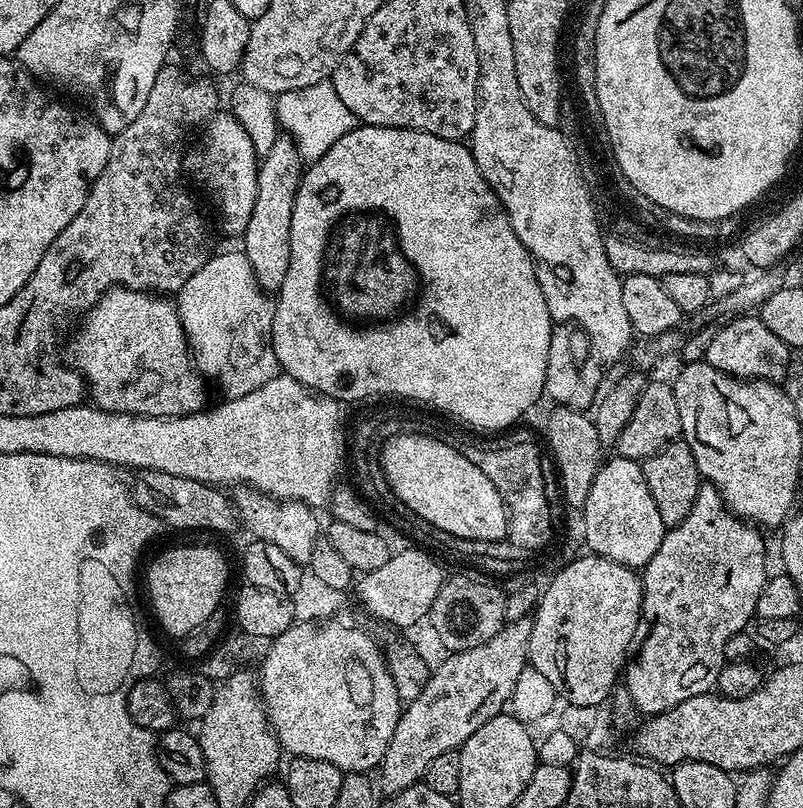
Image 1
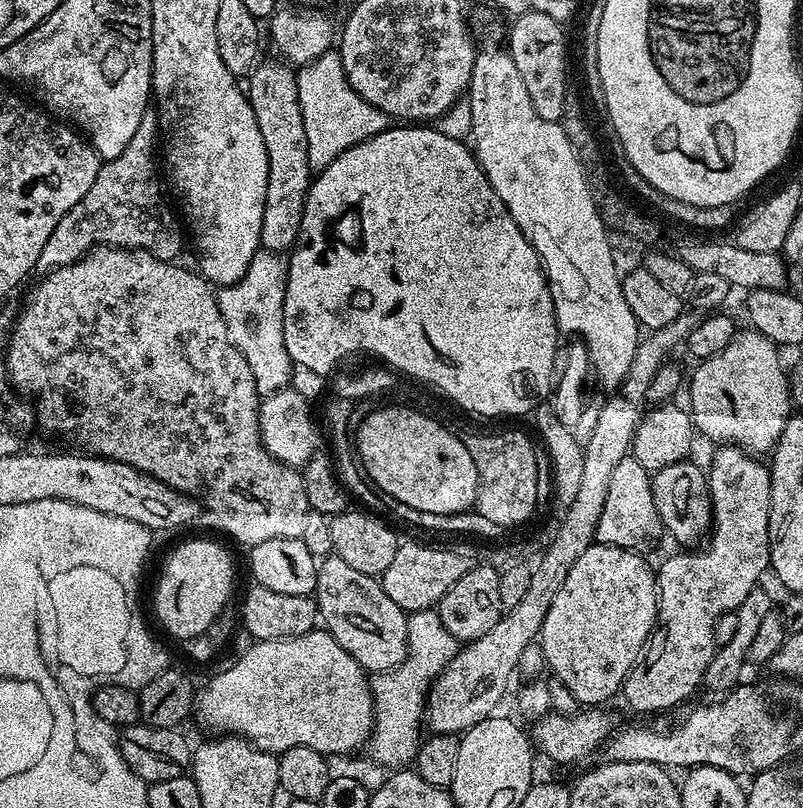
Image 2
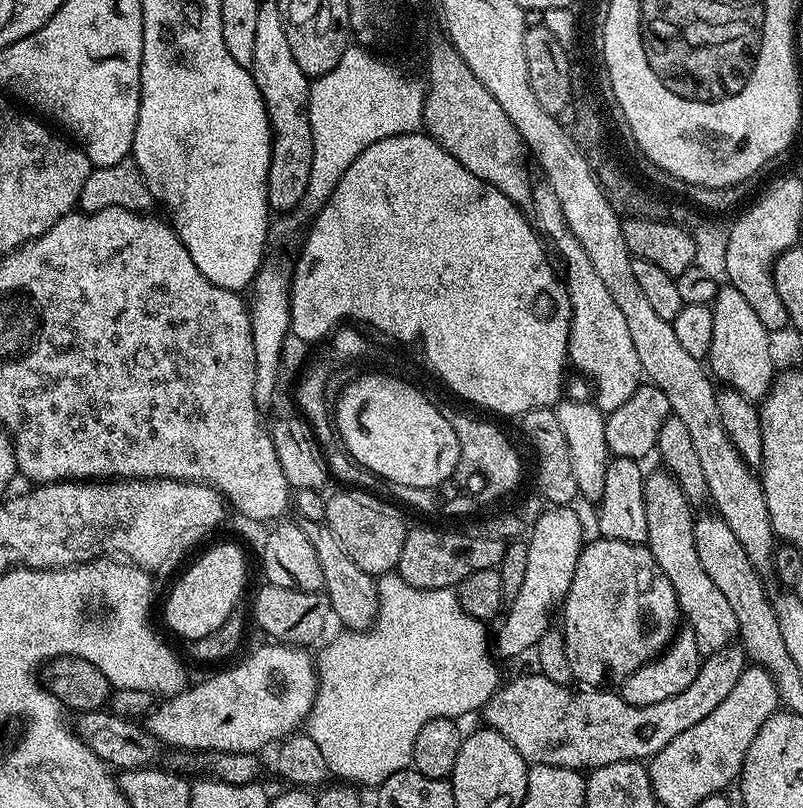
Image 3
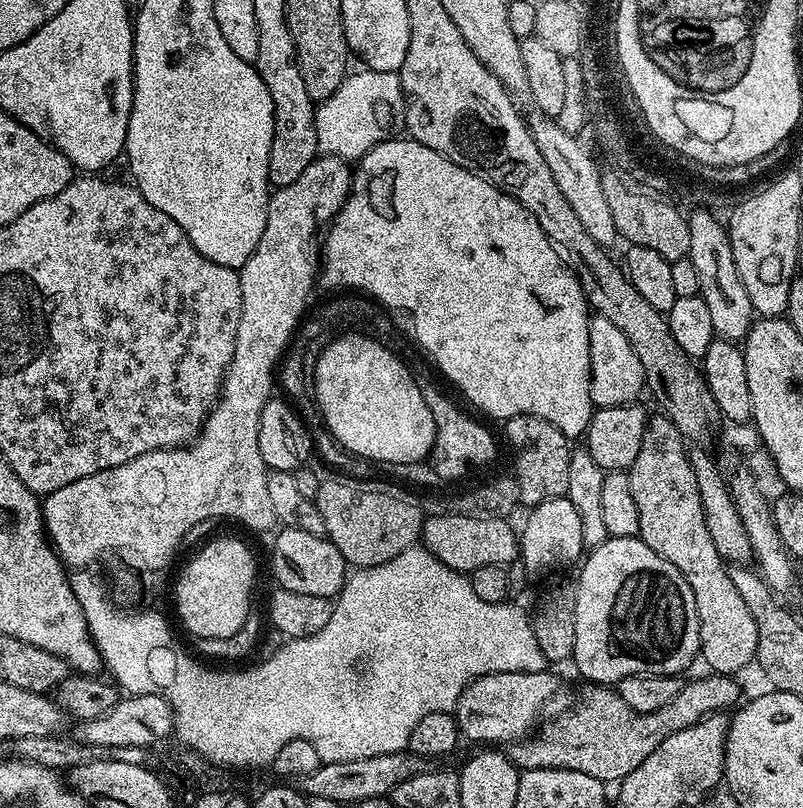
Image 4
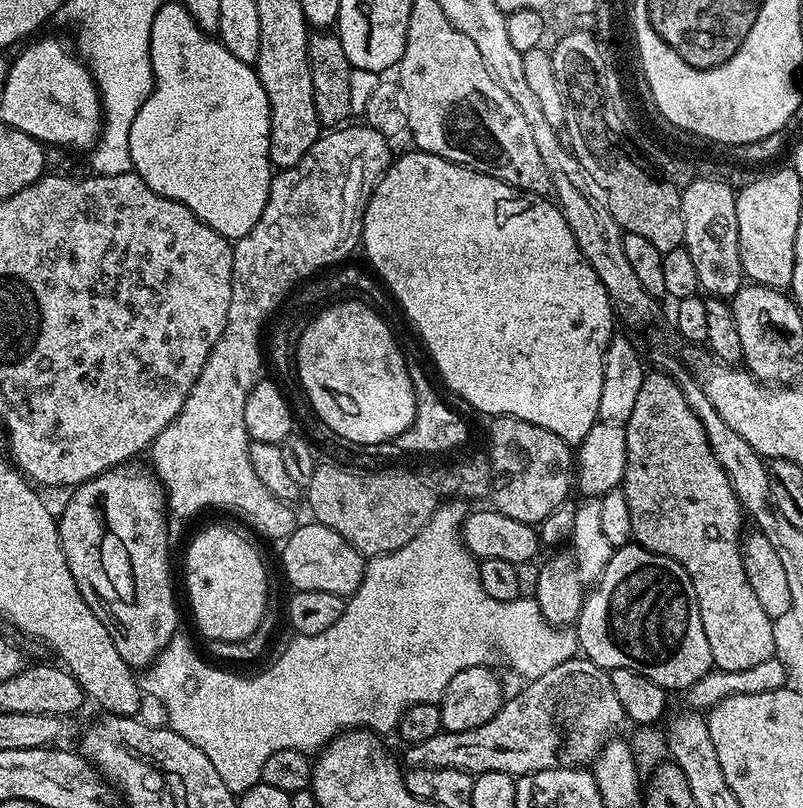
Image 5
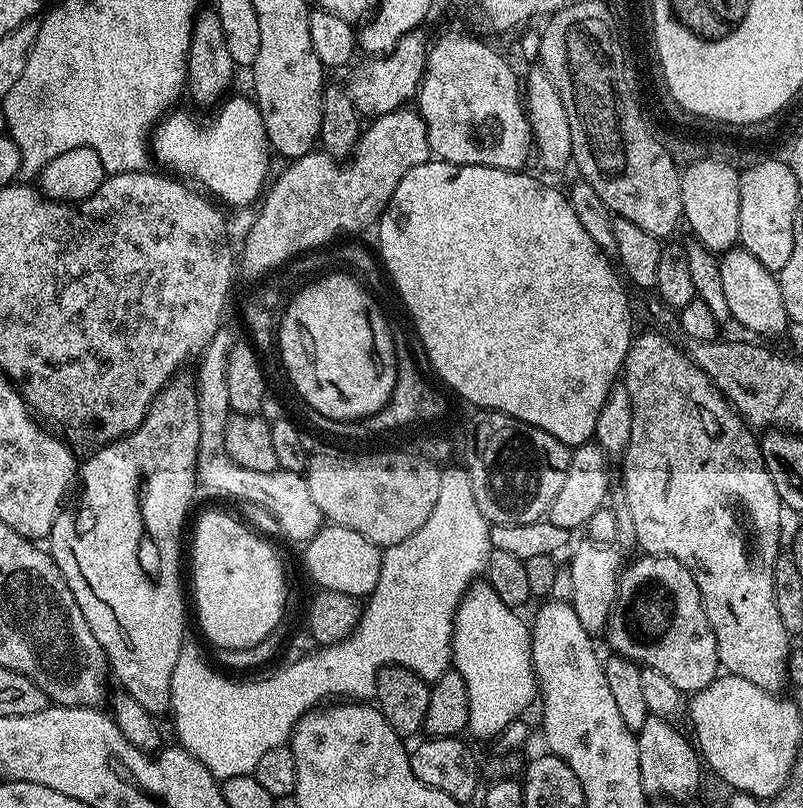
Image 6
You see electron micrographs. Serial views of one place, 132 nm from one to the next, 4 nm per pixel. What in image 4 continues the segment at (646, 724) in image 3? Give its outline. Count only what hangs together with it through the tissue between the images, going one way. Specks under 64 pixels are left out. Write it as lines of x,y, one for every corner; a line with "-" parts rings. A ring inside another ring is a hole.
551,670
479,676
468,683
458,698
454,713
456,724
465,741
481,740
484,746
508,746
525,739
537,727
536,719
559,692
560,680

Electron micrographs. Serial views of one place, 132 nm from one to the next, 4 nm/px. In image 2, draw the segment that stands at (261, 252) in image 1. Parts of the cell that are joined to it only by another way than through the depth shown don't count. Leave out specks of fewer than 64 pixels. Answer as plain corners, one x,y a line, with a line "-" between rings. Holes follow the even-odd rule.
279,58
271,59
261,59
251,76
247,77
246,95
254,110
254,118
258,118
258,130
262,130
268,159
260,246
263,251
284,254
296,245
314,173
307,157
306,126
302,123
302,106
298,102
296,72
293,65

